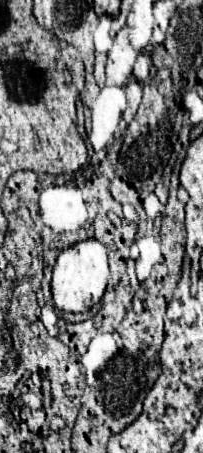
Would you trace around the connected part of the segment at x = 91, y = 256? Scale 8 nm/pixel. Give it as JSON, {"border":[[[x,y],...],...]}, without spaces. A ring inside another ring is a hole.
{"border":[[[95,238],[77,242],[67,250],[63,250],[53,266],[53,278],[51,278],[53,304],[63,312],[85,312],[103,298],[107,280],[109,280],[107,248]]]}

